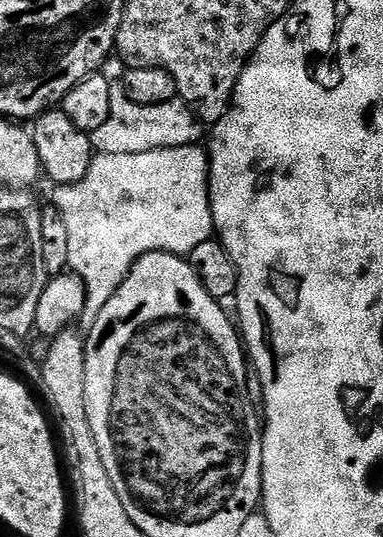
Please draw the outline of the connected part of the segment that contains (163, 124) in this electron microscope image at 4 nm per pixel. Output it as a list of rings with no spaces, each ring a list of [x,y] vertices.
[[[120,81],[111,89],[111,114],[107,122],[91,133],[96,154],[107,153],[151,153],[155,149],[179,149],[202,142],[203,124],[197,115],[180,97],[163,101],[163,105],[135,105],[123,89]]]

